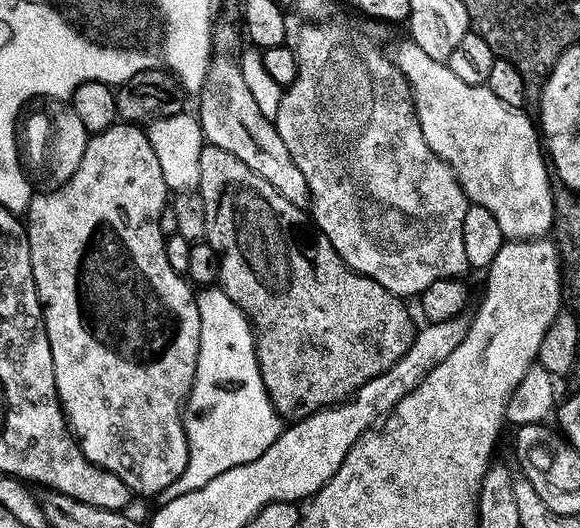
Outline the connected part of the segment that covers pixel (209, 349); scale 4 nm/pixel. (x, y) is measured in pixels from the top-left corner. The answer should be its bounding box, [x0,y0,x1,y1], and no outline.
[157,286,284,504]

